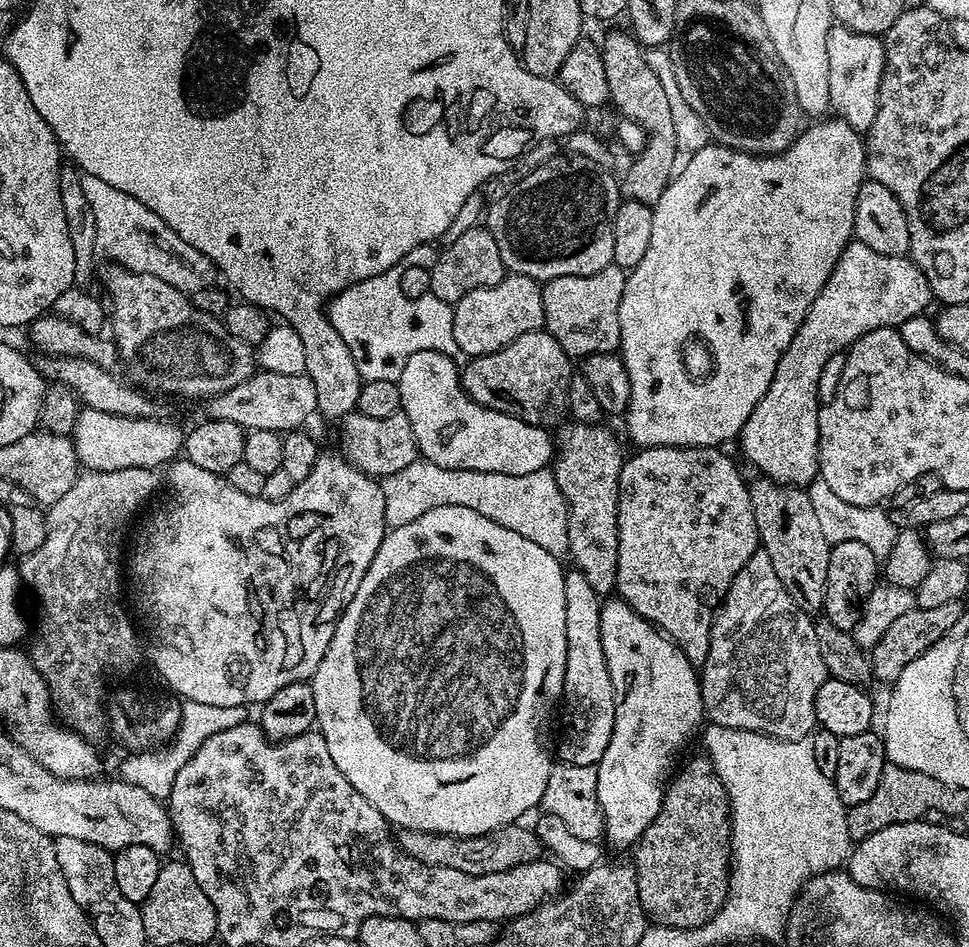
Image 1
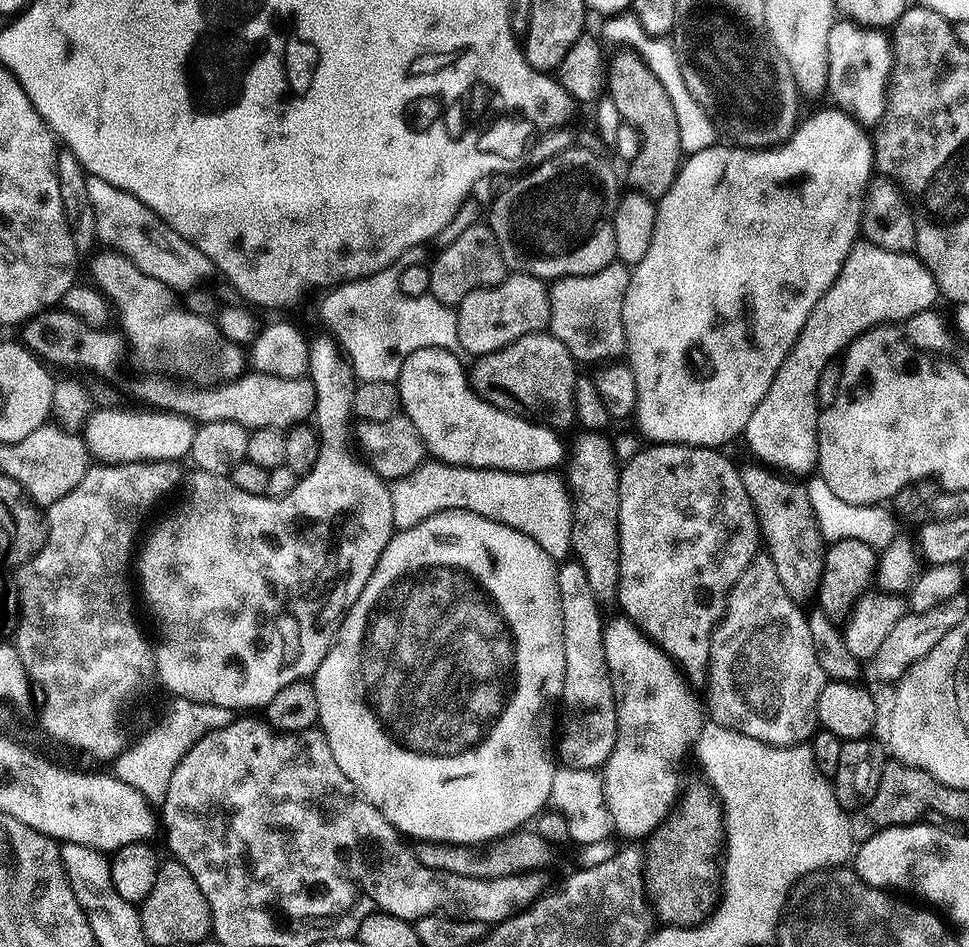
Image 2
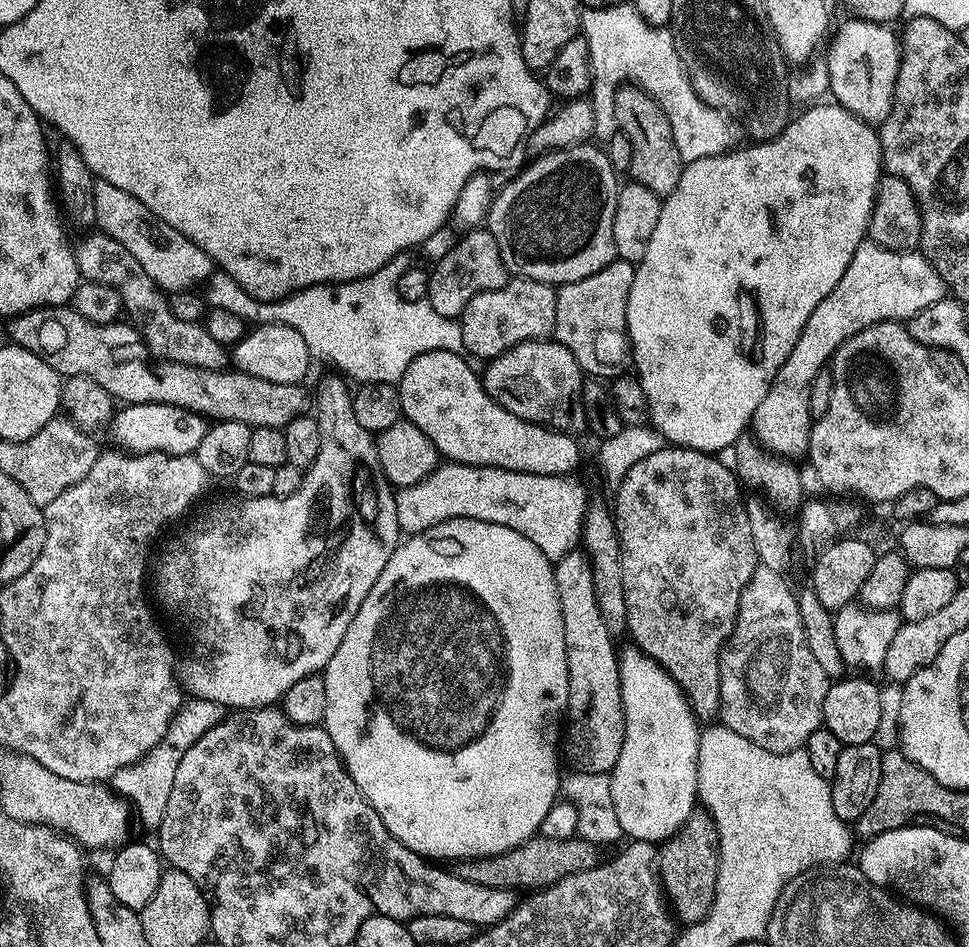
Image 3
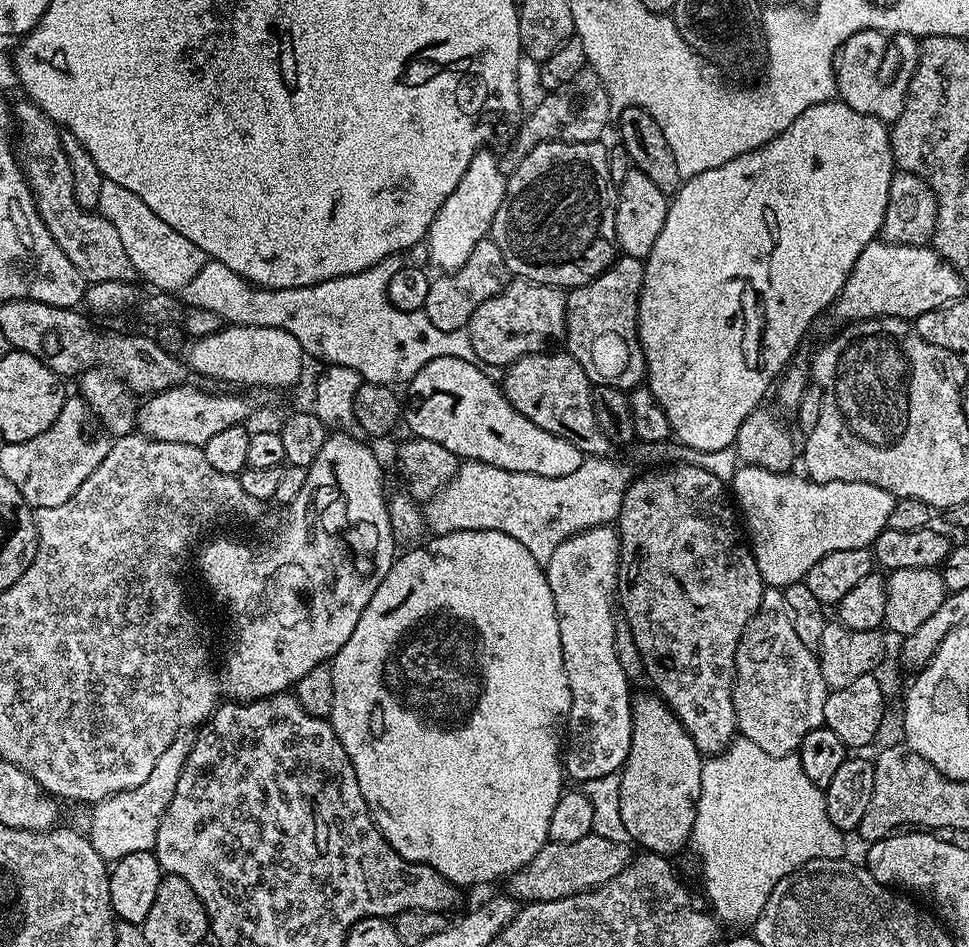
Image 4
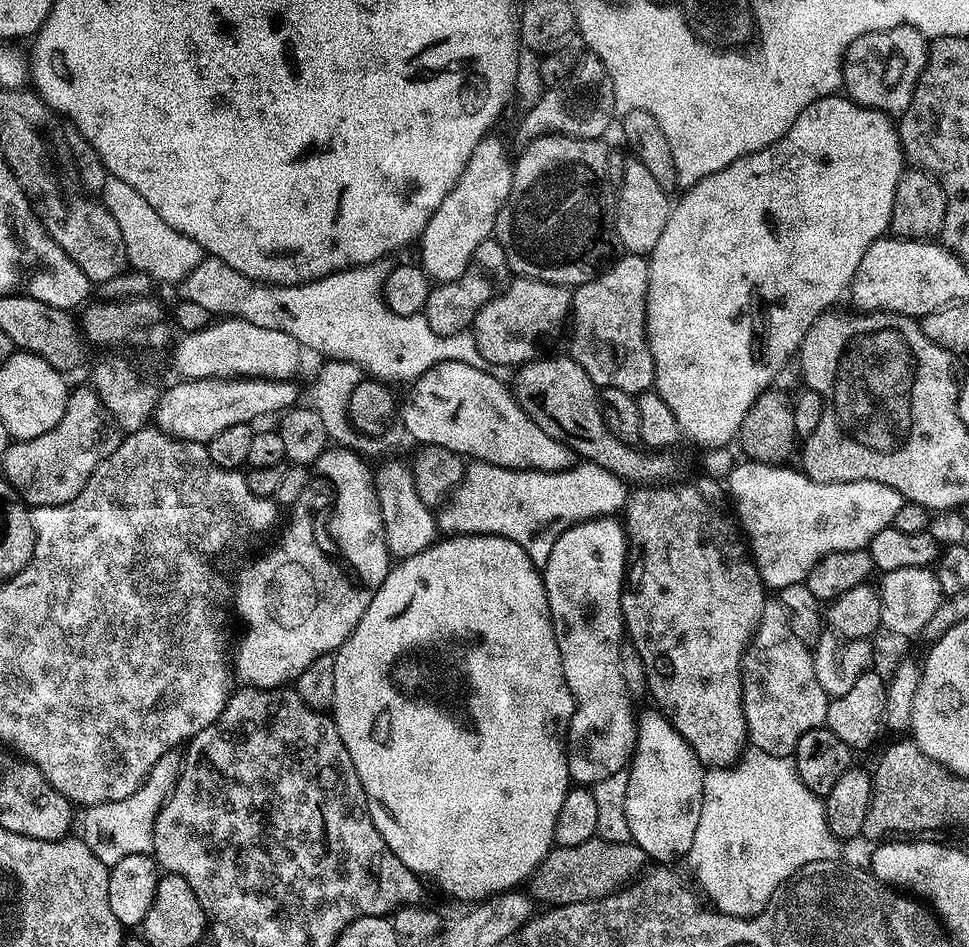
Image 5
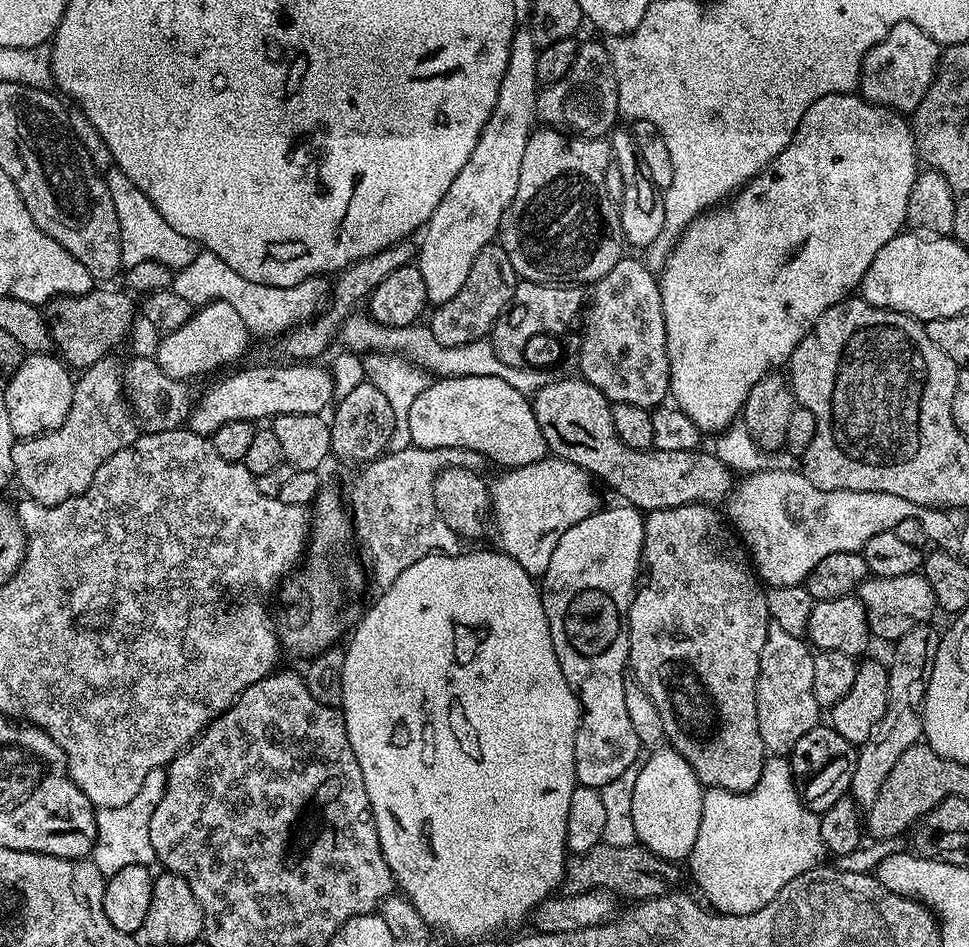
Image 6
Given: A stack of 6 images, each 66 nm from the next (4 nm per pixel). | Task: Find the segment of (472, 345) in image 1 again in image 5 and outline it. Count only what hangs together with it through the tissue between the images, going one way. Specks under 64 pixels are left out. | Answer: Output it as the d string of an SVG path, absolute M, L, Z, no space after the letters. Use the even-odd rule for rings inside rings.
M516 278L500 295L488 302L476 315L470 331L478 342L485 365L516 364L523 366L533 359L536 339L552 332L569 319L572 311L571 287L541 280Z

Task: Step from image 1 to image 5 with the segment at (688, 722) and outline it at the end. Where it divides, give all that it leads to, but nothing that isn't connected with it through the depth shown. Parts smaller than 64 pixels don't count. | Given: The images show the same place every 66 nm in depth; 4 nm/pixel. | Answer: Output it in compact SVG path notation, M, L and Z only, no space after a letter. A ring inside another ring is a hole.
M657 713L639 719L636 750L626 771L626 818L630 822L631 843L637 844L649 861L664 866L671 865L671 860L679 856L687 857L690 846L694 846L698 818L702 818L706 769L667 716Z

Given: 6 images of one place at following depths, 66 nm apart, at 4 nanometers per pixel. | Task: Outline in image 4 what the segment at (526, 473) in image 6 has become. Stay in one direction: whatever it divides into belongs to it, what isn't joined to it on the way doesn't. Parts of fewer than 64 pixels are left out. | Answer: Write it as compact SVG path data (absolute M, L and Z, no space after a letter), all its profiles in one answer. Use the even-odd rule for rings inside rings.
M604 456L585 458L574 474L562 478L511 472L477 460L461 463L444 489L423 501L425 529L437 536L462 530L498 530L522 542L537 562L546 566L550 554L554 554L566 538L588 528L611 525L619 517L630 475L622 465L608 459Z

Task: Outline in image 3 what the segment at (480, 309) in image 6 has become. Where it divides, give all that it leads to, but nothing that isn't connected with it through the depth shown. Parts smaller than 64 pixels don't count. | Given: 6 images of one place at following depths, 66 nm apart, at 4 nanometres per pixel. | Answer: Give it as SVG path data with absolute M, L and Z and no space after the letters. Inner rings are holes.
M477 226L464 234L464 241L457 248L452 248L436 264L436 269L428 272L427 302L439 316L458 318L470 302L478 294L486 290L498 290L506 286L510 279L508 267L502 262L502 254L498 250L498 242L494 242L494 234L488 232L487 227Z

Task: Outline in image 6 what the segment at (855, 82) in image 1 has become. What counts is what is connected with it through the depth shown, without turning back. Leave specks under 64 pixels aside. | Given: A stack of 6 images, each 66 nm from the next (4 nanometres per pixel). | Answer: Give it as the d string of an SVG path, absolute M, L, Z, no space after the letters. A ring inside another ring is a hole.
M898 22L864 55L860 67L859 95L870 104L880 104L901 114L911 114L922 102L926 90L936 77L936 66L940 63L942 48L914 22Z

